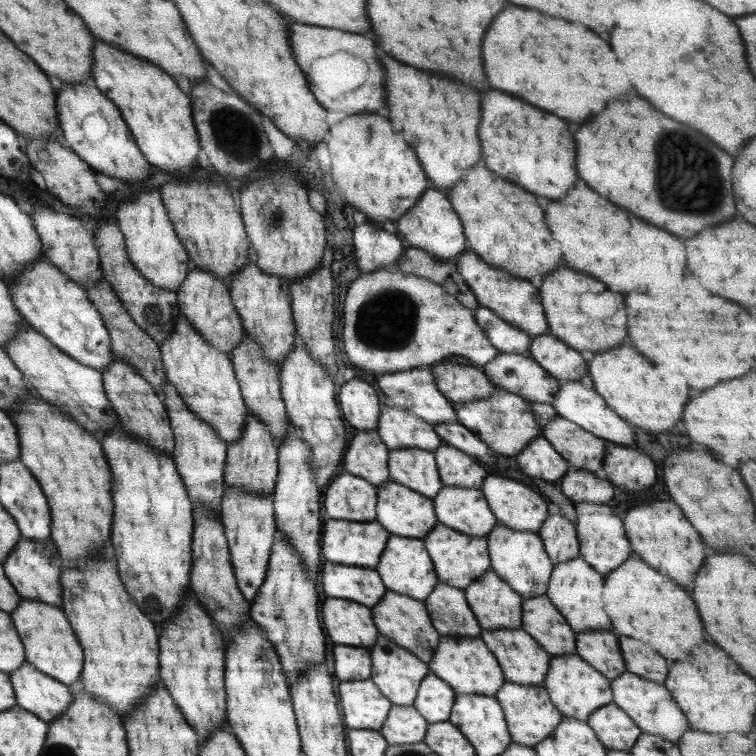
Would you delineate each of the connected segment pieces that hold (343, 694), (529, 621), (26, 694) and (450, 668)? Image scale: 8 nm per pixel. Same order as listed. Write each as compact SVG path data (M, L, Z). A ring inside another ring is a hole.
M367 680L340 681L337 698L343 714L342 723L348 729L378 731L389 714L391 703Z
M545 595L523 600L521 610L523 632L532 636L551 657L575 653L576 633Z
M27 662L8 676L16 704L43 722L55 720L70 705L71 688L51 676L45 676Z
M440 636L433 658L427 664L428 672L440 678L457 694L480 694L494 696L504 683L501 667L493 653L479 637L467 636L453 640L453 636Z

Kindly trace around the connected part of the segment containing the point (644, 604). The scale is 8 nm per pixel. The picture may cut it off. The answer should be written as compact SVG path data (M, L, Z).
M631 554L604 578L601 595L604 612L621 636L641 640L665 660L689 660L689 648L703 644L703 628L693 600L677 584L667 582Z

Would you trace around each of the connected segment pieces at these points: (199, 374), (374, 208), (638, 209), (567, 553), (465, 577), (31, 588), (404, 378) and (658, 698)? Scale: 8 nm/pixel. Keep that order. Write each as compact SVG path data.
M180 312L172 332L162 341L159 350L165 378L176 388L188 411L208 424L226 446L237 440L246 421L246 406L229 355L203 340Z
M363 112L342 116L328 127L325 143L328 146L330 176L335 188L343 192L343 198L355 211L362 212L368 221L382 225L389 220L395 222L401 218L427 189L427 178L413 150L403 142L401 135L393 133L388 119L383 113Z
M623 94L619 100L595 114L587 124L583 124L575 132L575 144L575 166L579 178L585 180L585 184L601 198L607 198L611 204L625 208L627 212L661 230L667 230L681 238L689 238L695 236L699 230L713 228L735 216L731 192L731 156L711 144L697 130L665 118L661 112L633 94Z
M550 508L538 535L552 565L578 556L579 542L574 525L555 509Z
M436 523L433 530L422 539L423 547L431 559L438 582L464 590L490 569L490 558L485 537L477 538L455 532L444 524Z
M20 538L15 549L9 553L9 557L5 558L5 563L1 566L7 580L21 599L36 600L43 604L56 606L59 609L62 608L60 574L63 567L57 548L50 538L43 540Z
M433 365L410 368L401 372L385 372L377 376L377 388L385 394L386 402L393 407L400 408L427 424L445 424L456 420L456 414L450 403L440 392L434 383Z
M625 671L610 682L612 703L620 708L637 725L637 728L640 728L641 733L660 736L676 744L681 734L687 732L687 720L670 692L663 686Z

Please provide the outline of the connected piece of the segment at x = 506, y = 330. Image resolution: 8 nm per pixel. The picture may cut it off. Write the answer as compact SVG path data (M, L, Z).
M478 305L473 314L475 322L481 327L491 346L499 353L529 355L530 336L495 316L489 308Z

